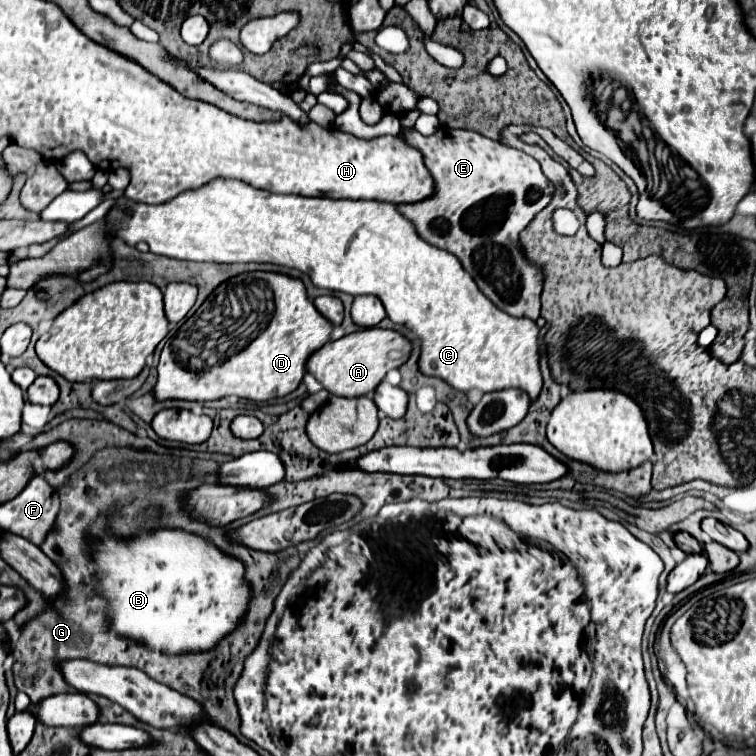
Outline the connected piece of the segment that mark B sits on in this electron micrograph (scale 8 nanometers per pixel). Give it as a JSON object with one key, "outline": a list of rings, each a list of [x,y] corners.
{"outline":[[[159,529],[159,531],[153,531],[153,533],[139,533],[135,535],[133,539],[129,541],[115,541],[111,537],[105,537],[101,541],[101,545],[97,547],[97,555],[95,555],[95,565],[105,571],[105,587],[101,589],[101,595],[109,601],[109,619],[111,619],[111,627],[115,633],[119,635],[125,635],[133,641],[141,641],[145,643],[147,647],[153,647],[153,649],[163,649],[165,653],[195,653],[195,651],[207,651],[211,649],[213,645],[217,645],[225,635],[229,635],[237,625],[239,621],[243,619],[245,611],[247,611],[247,601],[249,601],[249,583],[245,581],[245,567],[241,561],[237,559],[231,559],[227,555],[223,555],[215,545],[211,545],[209,541],[205,541],[203,537],[199,535],[191,535],[191,533],[185,533],[185,531],[177,531],[177,529]]]}

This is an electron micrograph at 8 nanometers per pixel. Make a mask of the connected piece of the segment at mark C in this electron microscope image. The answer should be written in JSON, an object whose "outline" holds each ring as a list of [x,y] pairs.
{"outline":[[[211,181],[209,185],[203,185],[201,189],[195,191],[185,191],[181,195],[177,195],[175,199],[171,199],[169,203],[163,205],[145,205],[145,203],[135,203],[129,201],[127,197],[119,197],[117,205],[111,209],[111,213],[107,215],[107,219],[111,219],[111,227],[117,229],[117,237],[123,239],[127,245],[137,245],[139,241],[147,241],[151,251],[155,255],[165,255],[171,259],[183,259],[183,261],[197,261],[197,263],[273,263],[273,265],[283,265],[289,269],[297,269],[301,273],[307,273],[313,281],[315,287],[321,289],[329,289],[329,291],[341,291],[341,293],[349,293],[353,297],[357,297],[359,293],[371,293],[375,297],[381,299],[387,317],[399,325],[409,327],[419,339],[421,339],[421,359],[419,359],[419,369],[425,375],[435,375],[445,379],[451,387],[459,389],[459,391],[471,391],[471,389],[479,389],[483,393],[489,391],[501,391],[507,387],[519,387],[523,391],[529,393],[531,399],[537,399],[543,379],[541,379],[541,371],[539,371],[539,327],[535,325],[535,321],[531,319],[517,319],[507,315],[505,311],[497,309],[477,287],[477,283],[469,277],[469,273],[461,267],[459,259],[455,255],[451,255],[449,251],[441,251],[433,245],[429,245],[427,241],[423,241],[413,223],[409,219],[405,219],[395,205],[391,203],[381,203],[381,201],[351,201],[351,199],[327,199],[327,197],[297,197],[297,195],[275,195],[269,191],[261,191],[255,189],[247,183],[241,181]]]}

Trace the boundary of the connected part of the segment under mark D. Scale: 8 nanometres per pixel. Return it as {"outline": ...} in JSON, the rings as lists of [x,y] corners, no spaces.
{"outline":[[[253,271],[253,273],[243,273],[233,277],[231,281],[221,283],[207,299],[205,303],[195,311],[195,315],[191,315],[177,331],[173,337],[167,339],[163,351],[161,351],[161,361],[157,365],[157,385],[153,387],[153,397],[155,401],[169,401],[169,399],[181,399],[181,401],[213,401],[213,399],[221,399],[221,397],[229,397],[229,395],[237,395],[241,399],[251,399],[251,401],[271,401],[277,397],[285,397],[289,393],[293,393],[299,383],[303,381],[305,375],[305,363],[311,357],[311,353],[315,353],[317,349],[321,349],[325,343],[331,341],[331,333],[333,333],[333,325],[315,309],[315,305],[309,301],[305,287],[299,279],[291,279],[287,275],[281,273],[267,273],[267,271]]]}

